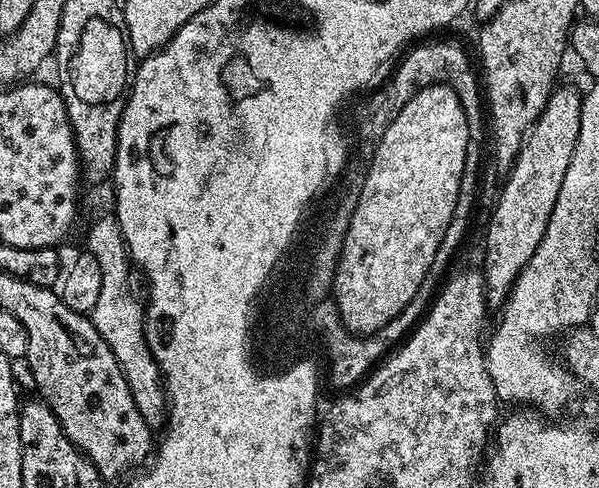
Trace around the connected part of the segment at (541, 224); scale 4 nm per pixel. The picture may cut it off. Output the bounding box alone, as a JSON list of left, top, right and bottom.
[485,87,582,305]

